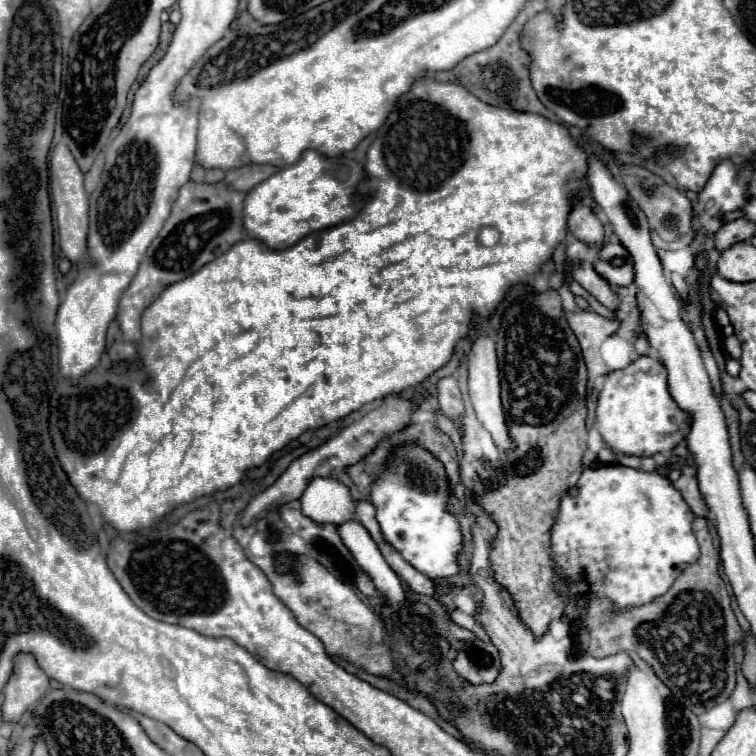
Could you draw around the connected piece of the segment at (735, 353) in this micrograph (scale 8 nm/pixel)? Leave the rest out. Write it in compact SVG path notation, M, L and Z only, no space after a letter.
M735 335L725 337L723 347L725 347L725 353L727 353L729 357L739 357L739 355L741 355L741 345L739 345L739 341L737 341Z

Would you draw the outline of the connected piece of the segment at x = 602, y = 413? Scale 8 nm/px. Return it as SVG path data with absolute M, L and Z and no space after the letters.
M639 357L629 367L613 371L597 399L595 427L607 447L621 455L651 457L661 451L671 451L687 437L691 417L677 407L667 391L667 369L655 357Z

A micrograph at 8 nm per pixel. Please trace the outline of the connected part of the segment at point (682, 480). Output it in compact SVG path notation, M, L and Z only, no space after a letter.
M683 467L683 475L673 485L683 495L685 503L691 507L695 517L707 517L709 515L709 509L707 509L701 493L699 493L697 477L695 477L695 469L693 467Z

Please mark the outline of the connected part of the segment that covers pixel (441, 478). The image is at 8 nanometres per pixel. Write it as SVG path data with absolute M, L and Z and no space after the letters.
M401 445L397 447L391 457L387 459L387 473L383 479L375 481L371 487L371 503L377 509L377 521L381 525L383 537L403 555L405 561L409 561L417 571L425 573L431 579L441 579L441 577L451 577L459 571L457 565L457 551L461 547L461 533L459 525L453 515L447 513L445 503L447 503L447 477L443 465L431 457L425 449L419 449L419 445Z

